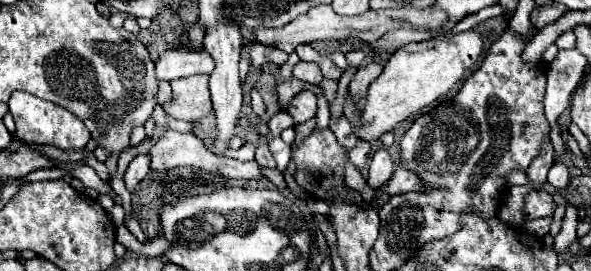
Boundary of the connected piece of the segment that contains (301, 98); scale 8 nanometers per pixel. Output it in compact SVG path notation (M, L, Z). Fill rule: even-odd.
M301 91L287 103L287 107L283 107L283 111L287 111L293 117L293 127L297 127L311 119L311 115L315 115L317 97L313 91Z

